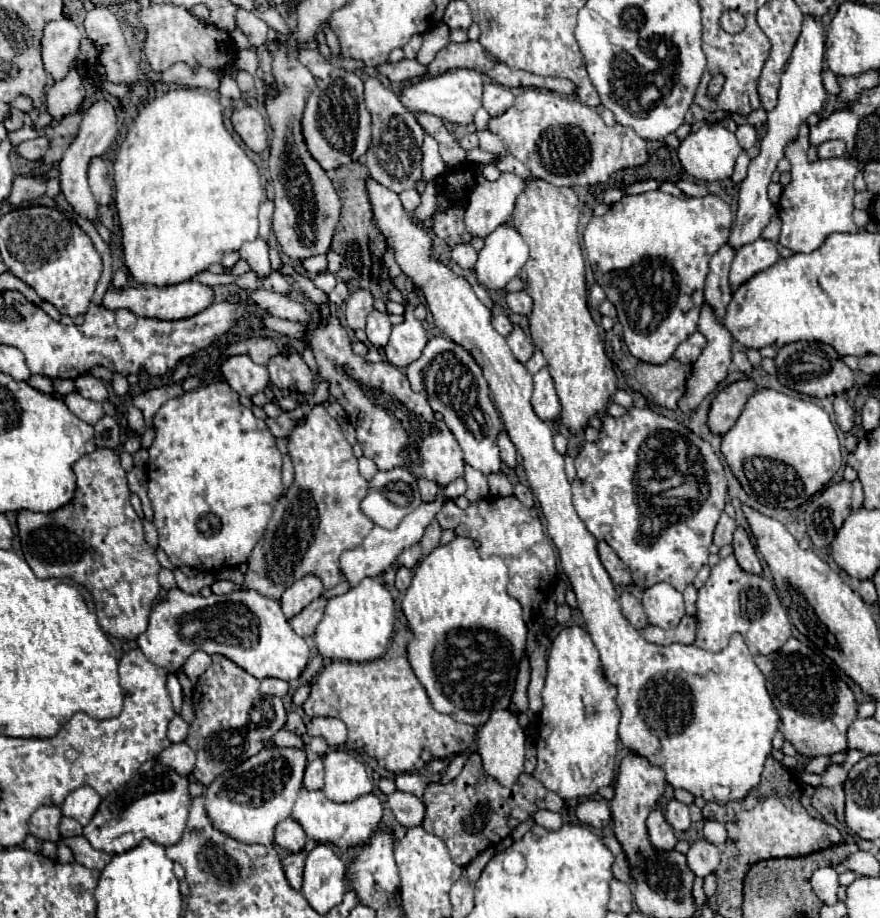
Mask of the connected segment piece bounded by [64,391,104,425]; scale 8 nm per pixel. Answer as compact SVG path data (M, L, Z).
M72 391L64 397L64 403L68 405L68 409L82 421L94 425L102 419L104 411L102 411L102 405L98 401L90 401L86 397L82 397L78 391Z

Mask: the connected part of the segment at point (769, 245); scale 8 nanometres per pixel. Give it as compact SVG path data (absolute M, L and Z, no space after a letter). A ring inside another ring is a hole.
M756 239L736 251L736 257L732 261L730 269L730 285L732 291L736 291L742 283L746 283L752 275L768 269L780 259L776 243L768 239Z

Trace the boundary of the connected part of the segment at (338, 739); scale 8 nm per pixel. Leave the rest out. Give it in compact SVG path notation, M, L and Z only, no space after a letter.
M314 717L306 723L308 733L320 735L326 739L328 745L340 747L346 743L346 725L340 719L328 719L328 717Z

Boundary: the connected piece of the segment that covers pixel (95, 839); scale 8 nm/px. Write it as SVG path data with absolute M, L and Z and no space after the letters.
M156 765L146 773L136 773L126 785L106 795L92 821L84 827L84 837L94 849L110 855L134 849L142 839L170 847L176 845L184 833L190 803L192 797L188 793L188 779L170 767Z

